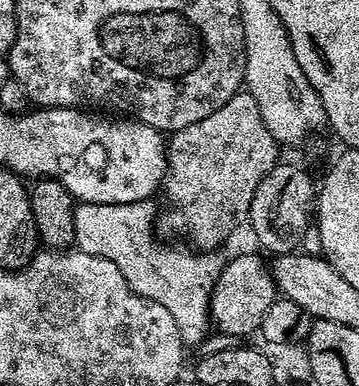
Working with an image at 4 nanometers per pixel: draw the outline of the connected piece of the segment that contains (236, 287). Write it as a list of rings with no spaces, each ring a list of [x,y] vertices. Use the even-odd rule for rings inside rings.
[[[246,252],[243,256],[227,259],[222,266],[222,273],[214,287],[210,299],[210,318],[215,329],[219,328],[226,336],[246,338],[261,329],[264,314],[268,314],[268,306],[279,299],[278,287],[274,285],[274,273],[269,263],[265,264],[258,256]]]

